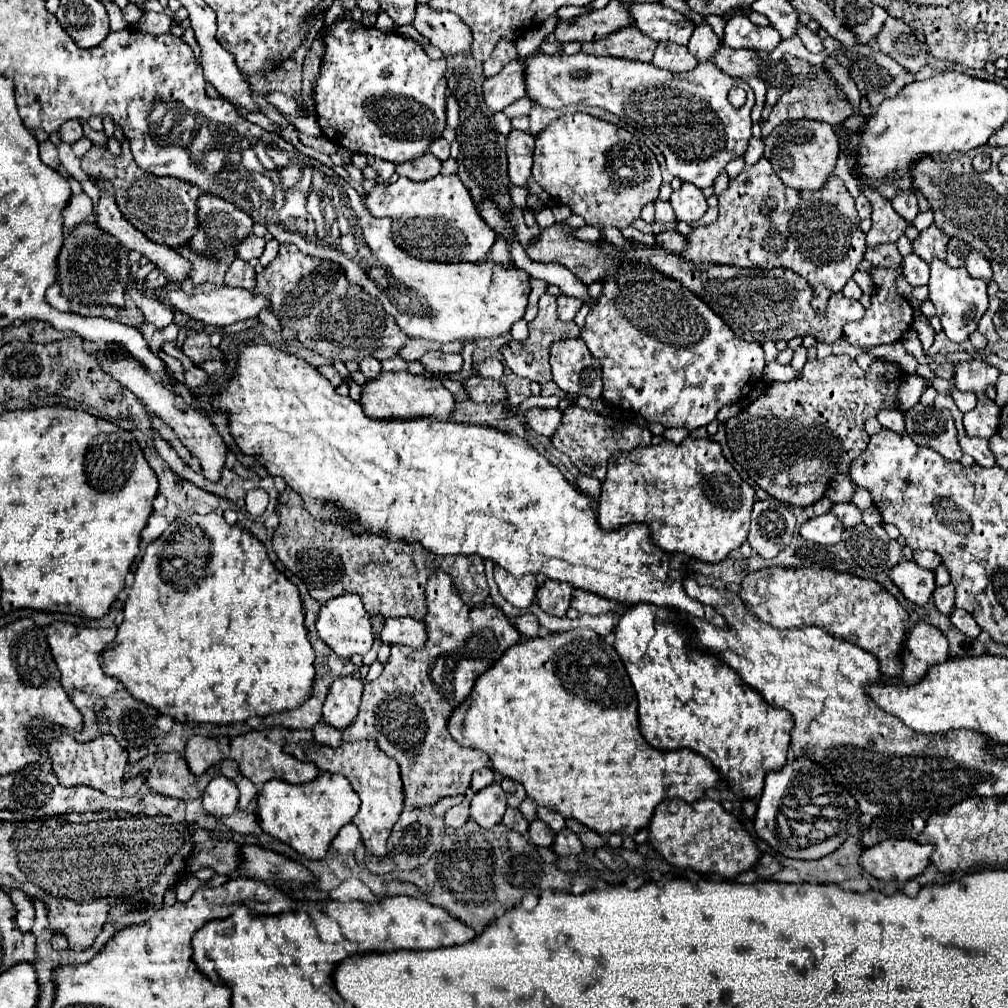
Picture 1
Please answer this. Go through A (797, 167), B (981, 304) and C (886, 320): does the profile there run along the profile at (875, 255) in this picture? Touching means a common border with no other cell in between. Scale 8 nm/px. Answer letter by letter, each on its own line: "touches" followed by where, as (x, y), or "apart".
A: apart
B: apart
C: touches (886, 267)

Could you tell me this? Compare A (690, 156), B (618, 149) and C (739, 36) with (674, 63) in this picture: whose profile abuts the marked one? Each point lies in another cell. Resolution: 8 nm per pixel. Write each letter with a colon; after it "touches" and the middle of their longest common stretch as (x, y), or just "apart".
A: touches (672, 70)
B: apart
C: apart

